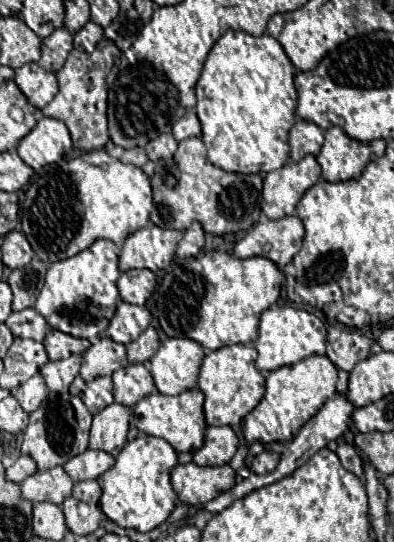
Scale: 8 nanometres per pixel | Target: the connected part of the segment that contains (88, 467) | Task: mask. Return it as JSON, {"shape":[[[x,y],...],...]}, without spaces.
{"shape":[[[86,449],[84,453],[80,453],[68,461],[64,465],[64,471],[72,477],[72,481],[84,481],[84,479],[100,477],[112,465],[114,465],[114,457],[110,453]]]}

